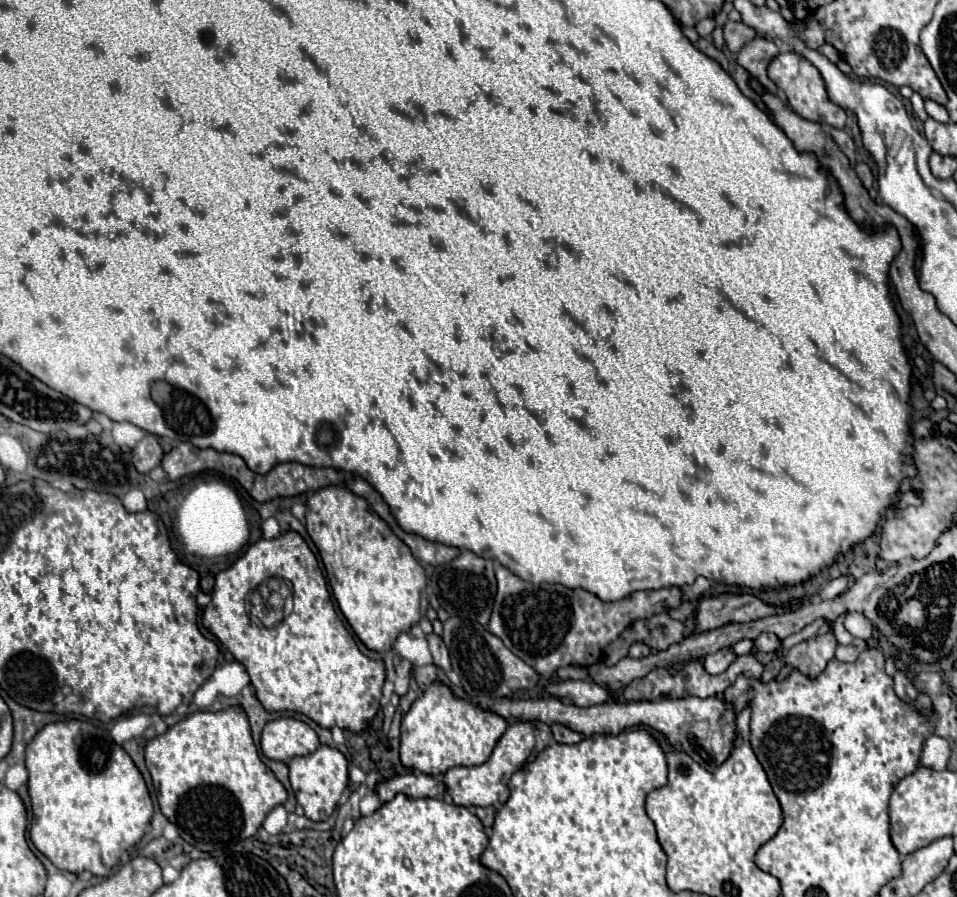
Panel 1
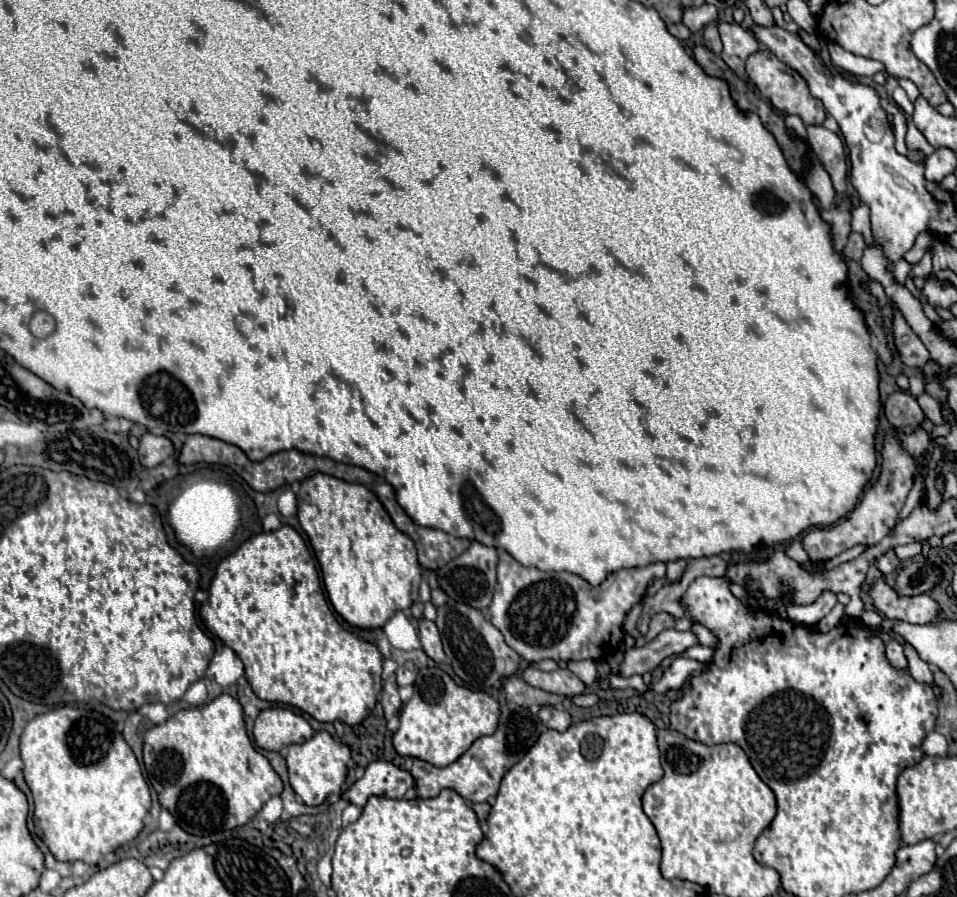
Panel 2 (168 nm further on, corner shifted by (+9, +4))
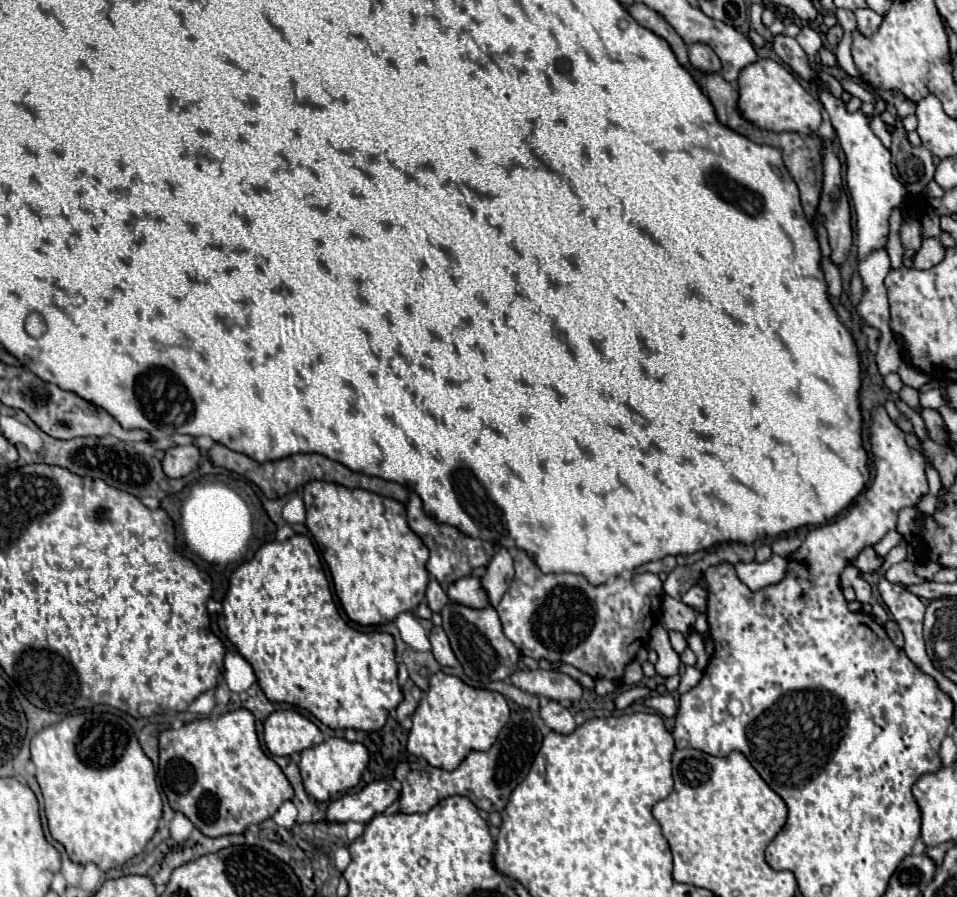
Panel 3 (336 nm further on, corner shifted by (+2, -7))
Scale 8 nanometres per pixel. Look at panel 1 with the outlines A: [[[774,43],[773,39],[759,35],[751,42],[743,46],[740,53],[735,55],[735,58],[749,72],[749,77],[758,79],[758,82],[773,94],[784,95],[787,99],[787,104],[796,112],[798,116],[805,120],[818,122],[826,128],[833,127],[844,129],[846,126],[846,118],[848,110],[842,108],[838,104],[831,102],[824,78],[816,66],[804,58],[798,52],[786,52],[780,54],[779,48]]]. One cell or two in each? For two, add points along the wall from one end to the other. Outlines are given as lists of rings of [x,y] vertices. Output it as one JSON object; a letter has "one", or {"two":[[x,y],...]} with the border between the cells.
{"A":{"two":[[779,53],[769,64],[767,75],[782,93]]}}

